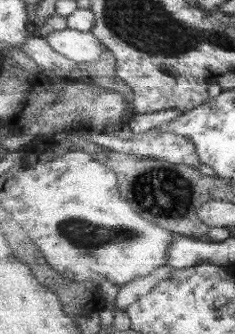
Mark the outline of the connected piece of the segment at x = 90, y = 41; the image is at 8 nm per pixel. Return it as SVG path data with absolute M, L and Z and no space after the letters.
M68 27L63 31L48 33L45 38L57 53L71 61L79 62L82 66L99 61L105 50L108 50L92 31L85 33Z

